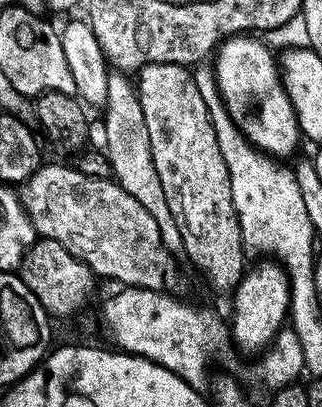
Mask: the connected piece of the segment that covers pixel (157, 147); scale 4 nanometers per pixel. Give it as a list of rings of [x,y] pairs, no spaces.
[[[150,63],[148,67],[143,67],[137,73],[137,90],[139,93],[141,113],[145,113],[145,129],[149,129],[149,145],[153,153],[153,165],[157,165],[157,177],[161,177],[161,189],[165,189],[165,201],[169,201],[171,222],[175,223],[179,230],[179,236],[183,242],[182,250],[184,252],[187,251],[192,265],[207,278],[207,283],[213,290],[231,293],[243,279],[245,272],[245,264],[243,265],[245,248],[243,238],[241,237],[239,215],[236,213],[235,206],[233,205],[233,193],[229,185],[229,169],[225,165],[225,157],[221,157],[221,145],[217,145],[217,133],[213,133],[213,125],[209,117],[209,109],[205,105],[205,97],[201,97],[201,89],[197,89],[194,74],[181,63]]]

